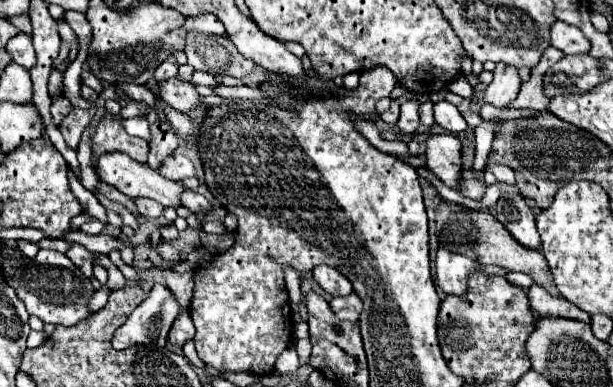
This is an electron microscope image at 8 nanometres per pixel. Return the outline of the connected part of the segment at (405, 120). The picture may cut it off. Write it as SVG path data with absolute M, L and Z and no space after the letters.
M408 100L402 104L400 110L400 118L396 122L396 130L400 134L416 134L420 130L420 122L418 122L418 100Z

